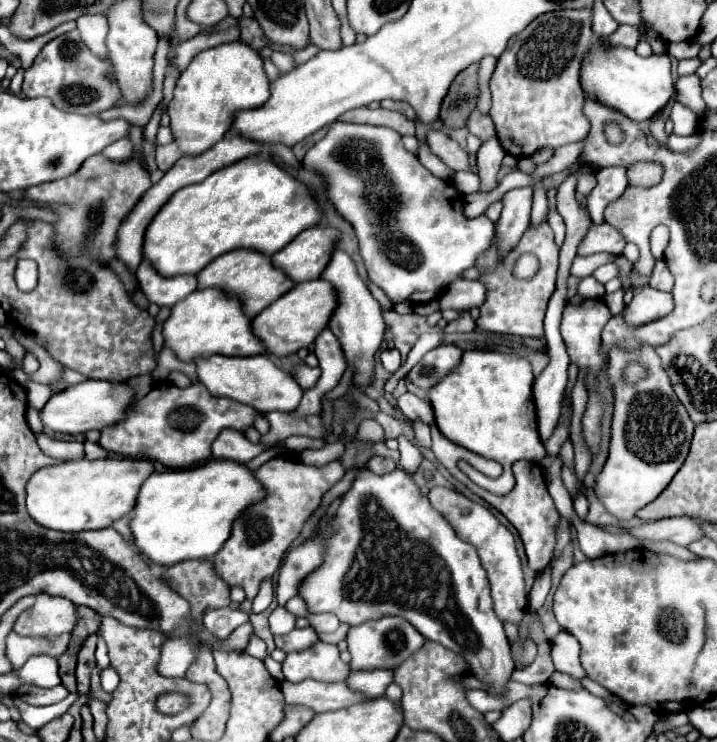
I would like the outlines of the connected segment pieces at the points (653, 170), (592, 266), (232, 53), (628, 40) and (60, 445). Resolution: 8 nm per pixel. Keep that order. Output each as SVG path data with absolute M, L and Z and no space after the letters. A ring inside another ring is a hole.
M640 162L628 170L628 182L640 186L652 186L662 178L662 166L654 162Z
M600 252L600 254L592 254L592 256L576 256L574 264L572 264L572 276L578 276L578 278L586 278L590 276L598 266L602 264L608 264L608 262L616 262L618 256L610 256L608 252Z
M236 40L204 50L180 74L174 88L174 98L168 104L174 140L184 154L200 154L224 136L236 110L262 106L268 96L270 80L264 72L264 60L256 48Z
M618 26L618 30L606 38L610 46L626 46L626 48L636 48L638 40L640 34L630 26Z
M44 432L37 435L37 443L44 454L48 454L50 458L54 460L80 460L84 456L84 448L82 448L82 442L76 442L76 440L52 440L48 438L48 435Z

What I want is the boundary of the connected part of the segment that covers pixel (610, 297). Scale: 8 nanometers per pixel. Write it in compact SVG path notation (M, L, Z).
M618 290L618 292L614 292L614 294L606 294L606 296L604 296L604 302L606 302L606 306L610 308L612 316L616 316L616 314L620 314L620 312L624 310L624 300L622 300L622 296L624 296L624 290Z

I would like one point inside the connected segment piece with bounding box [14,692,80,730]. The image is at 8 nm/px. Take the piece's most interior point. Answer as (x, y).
(35, 717)

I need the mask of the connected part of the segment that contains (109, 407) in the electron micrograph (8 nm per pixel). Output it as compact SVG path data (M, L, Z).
M84 380L80 384L68 386L50 396L50 400L40 410L42 424L54 432L62 434L84 434L88 430L102 430L108 424L122 420L124 410L132 406L132 390L126 384L106 382L106 380Z

